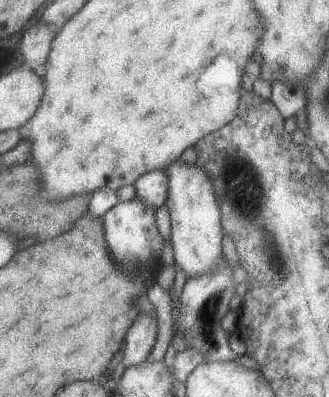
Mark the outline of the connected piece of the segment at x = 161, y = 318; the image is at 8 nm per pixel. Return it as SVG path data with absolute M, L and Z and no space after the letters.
M156 281L146 290L146 297L156 311L156 339L150 349L147 361L162 361L166 348L173 337L171 317L171 301L166 289L162 289Z

